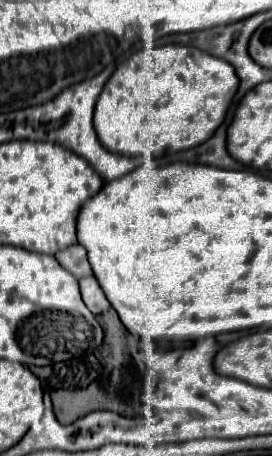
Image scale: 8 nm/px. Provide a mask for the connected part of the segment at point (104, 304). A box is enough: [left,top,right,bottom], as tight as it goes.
[80,277,110,315]

